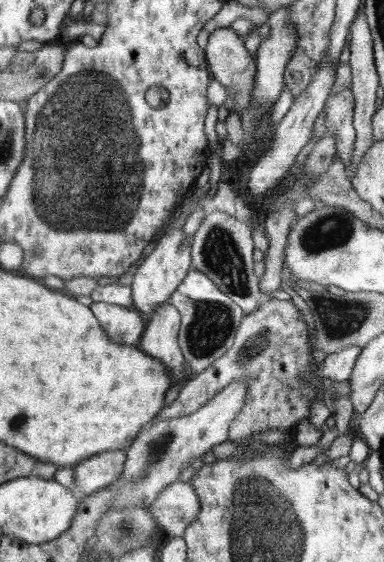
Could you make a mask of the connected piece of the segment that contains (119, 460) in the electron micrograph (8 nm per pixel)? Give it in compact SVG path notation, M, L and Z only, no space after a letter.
M125 449L121 451L109 451L101 455L91 455L85 461L77 463L73 469L75 473L75 495L81 499L83 495L93 495L101 489L111 487L119 475L123 473L127 461Z

